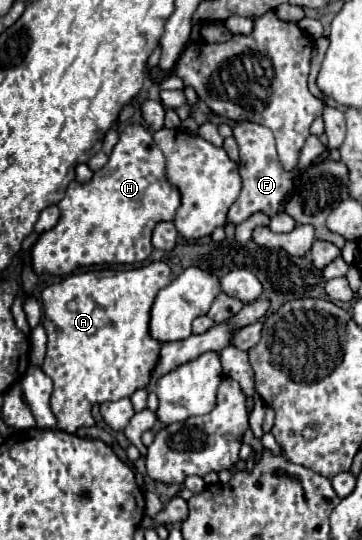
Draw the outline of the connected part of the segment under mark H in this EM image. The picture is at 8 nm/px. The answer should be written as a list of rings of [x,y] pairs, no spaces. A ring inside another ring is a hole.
[[[129,124],[115,144],[109,162],[93,174],[91,182],[79,184],[73,180],[67,186],[65,198],[57,204],[61,210],[61,218],[55,228],[43,232],[35,246],[31,248],[31,260],[35,272],[51,272],[51,274],[71,274],[75,268],[93,266],[93,264],[137,264],[143,262],[153,246],[151,246],[151,230],[161,220],[173,220],[175,212],[181,204],[179,188],[175,188],[167,180],[167,160],[159,146],[153,142],[149,130],[141,124]]]

